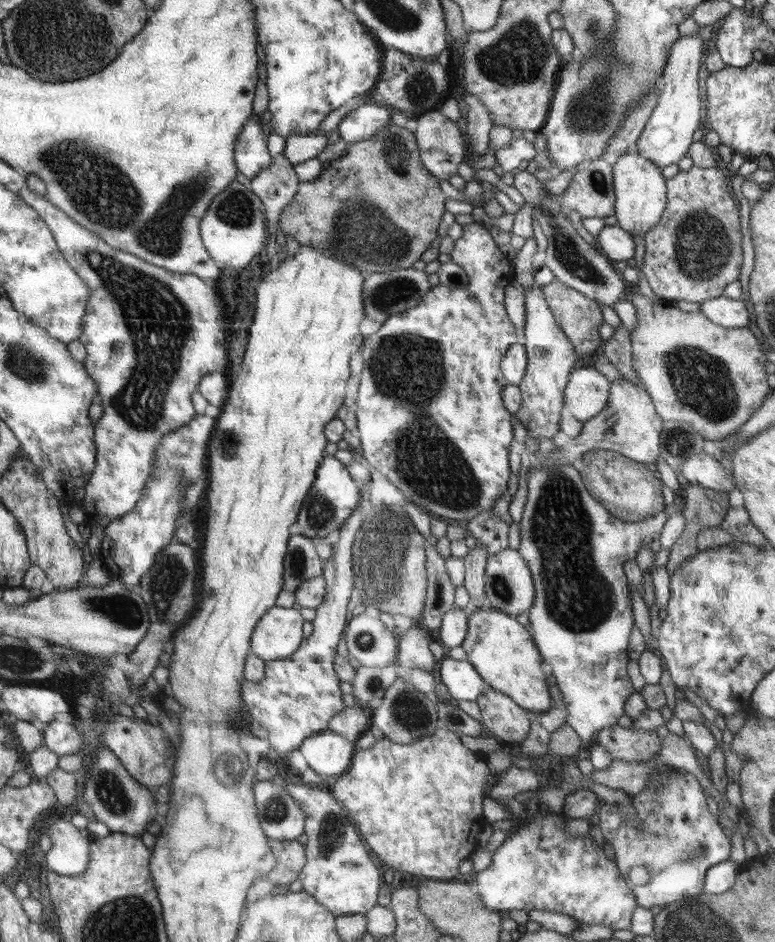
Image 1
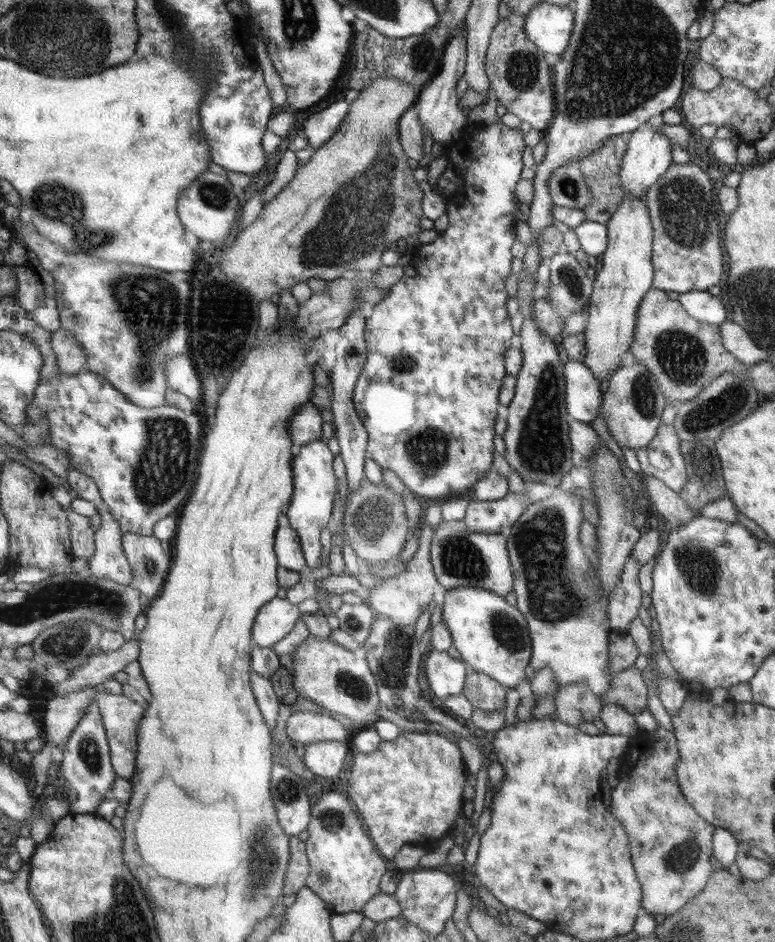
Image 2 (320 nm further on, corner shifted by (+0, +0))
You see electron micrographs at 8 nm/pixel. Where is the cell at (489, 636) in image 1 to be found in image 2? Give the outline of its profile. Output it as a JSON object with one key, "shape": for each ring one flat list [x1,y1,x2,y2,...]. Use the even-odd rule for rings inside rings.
{"shape":[[463,586,447,590,445,593,445,600,442,604,442,616,443,621,446,623,448,630,450,631,454,648,460,652,463,661,469,668,476,672,486,673,491,676,494,680,497,680,502,686,506,688,514,688,518,683,521,683,522,679,525,679,525,668,528,666,531,657,531,634,529,633,525,616,522,614,521,609,509,604,506,601,506,597,500,596,497,593,490,592,488,589,482,588,481,586]]}

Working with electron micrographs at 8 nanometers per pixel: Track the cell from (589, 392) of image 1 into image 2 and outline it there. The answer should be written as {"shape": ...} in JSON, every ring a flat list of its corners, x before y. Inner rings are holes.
{"shape":[[582,362,564,364,565,405,573,420,591,424,602,402,600,382]]}

